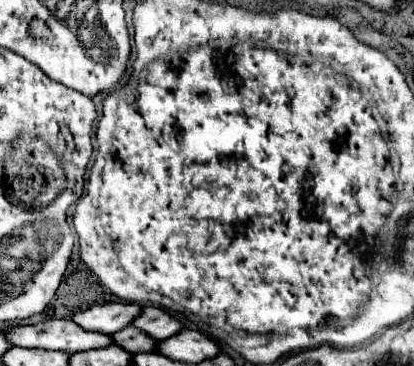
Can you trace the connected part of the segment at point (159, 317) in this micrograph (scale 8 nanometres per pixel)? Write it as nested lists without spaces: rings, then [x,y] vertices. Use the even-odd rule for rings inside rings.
[[[144,307],[142,309],[142,317],[138,317],[138,321],[134,321],[134,327],[146,331],[148,335],[152,335],[158,341],[164,341],[166,337],[174,337],[176,333],[180,333],[184,329],[184,325],[170,315],[168,311],[160,309],[160,307]]]

